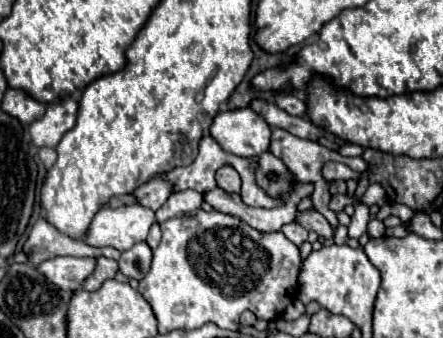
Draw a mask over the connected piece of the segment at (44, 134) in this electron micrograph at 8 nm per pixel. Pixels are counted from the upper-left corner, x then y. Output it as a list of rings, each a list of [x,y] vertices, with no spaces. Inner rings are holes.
[[[63,100],[61,104],[49,104],[45,114],[31,124],[31,136],[35,146],[51,146],[55,148],[61,136],[73,128],[77,114],[75,100]]]

